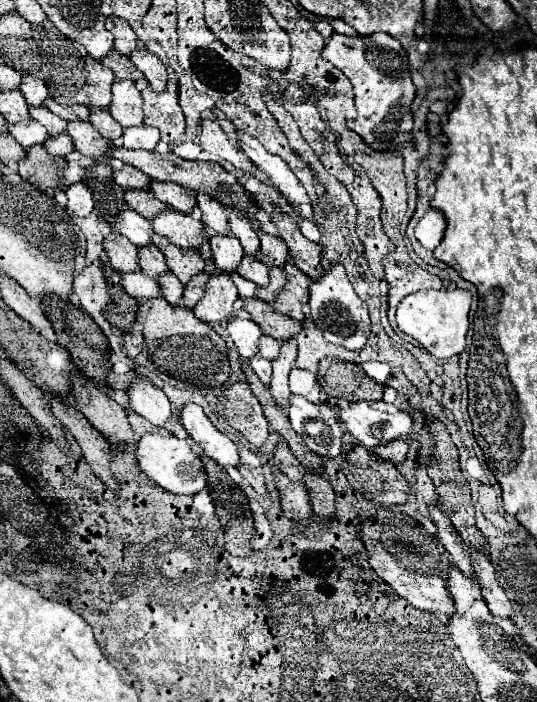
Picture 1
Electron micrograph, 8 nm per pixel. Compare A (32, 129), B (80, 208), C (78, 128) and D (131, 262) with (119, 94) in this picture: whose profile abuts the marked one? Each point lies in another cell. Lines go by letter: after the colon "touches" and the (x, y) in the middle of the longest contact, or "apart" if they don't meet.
A: apart
B: apart
C: apart
D: apart

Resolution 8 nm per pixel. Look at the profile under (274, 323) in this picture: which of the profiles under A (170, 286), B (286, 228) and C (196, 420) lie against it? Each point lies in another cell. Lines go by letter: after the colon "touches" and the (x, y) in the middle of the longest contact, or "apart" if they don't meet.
A: apart
B: apart
C: apart

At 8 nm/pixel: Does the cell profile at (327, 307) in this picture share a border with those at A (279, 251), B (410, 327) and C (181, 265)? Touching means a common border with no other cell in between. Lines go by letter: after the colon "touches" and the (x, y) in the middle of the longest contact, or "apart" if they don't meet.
A: apart
B: apart
C: apart

